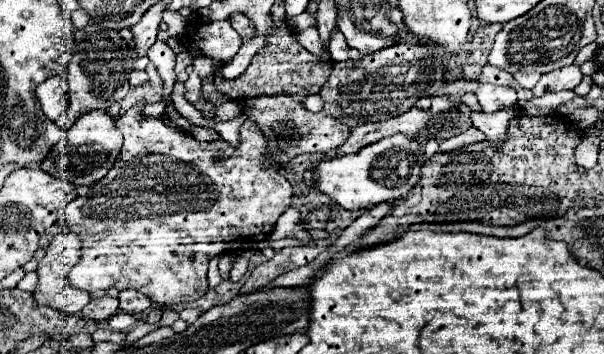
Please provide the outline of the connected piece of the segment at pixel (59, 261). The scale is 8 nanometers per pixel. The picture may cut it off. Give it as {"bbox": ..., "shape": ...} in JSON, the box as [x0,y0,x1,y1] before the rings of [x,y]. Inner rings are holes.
{"bbox":[33,232,89,314],"shape":[[[67,232],[67,234],[54,236],[51,246],[45,250],[45,258],[39,262],[39,268],[37,268],[37,272],[39,272],[39,288],[33,294],[37,304],[57,308],[59,312],[65,312],[65,314],[77,314],[77,312],[83,310],[83,306],[89,302],[89,292],[73,288],[71,282],[67,280],[71,268],[79,262],[79,256],[81,256],[81,240],[79,240],[77,234]]]}

